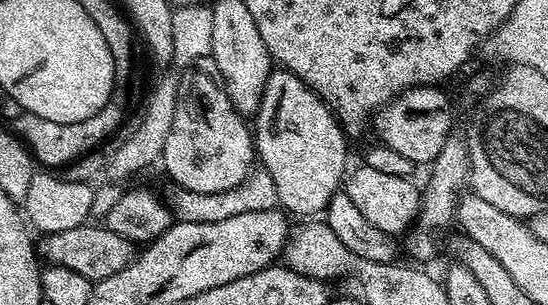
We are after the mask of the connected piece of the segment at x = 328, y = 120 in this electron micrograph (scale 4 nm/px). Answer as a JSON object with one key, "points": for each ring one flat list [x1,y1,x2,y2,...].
{"points":[[274,70,267,78,261,106,255,114,256,120,255,152,259,157,260,167,271,176,275,184,275,190,278,191,278,205,294,217,301,216,297,218,313,218,324,213,331,198,342,187,347,176,347,167,345,168,347,133,341,121,333,115,332,108,293,72]]}

